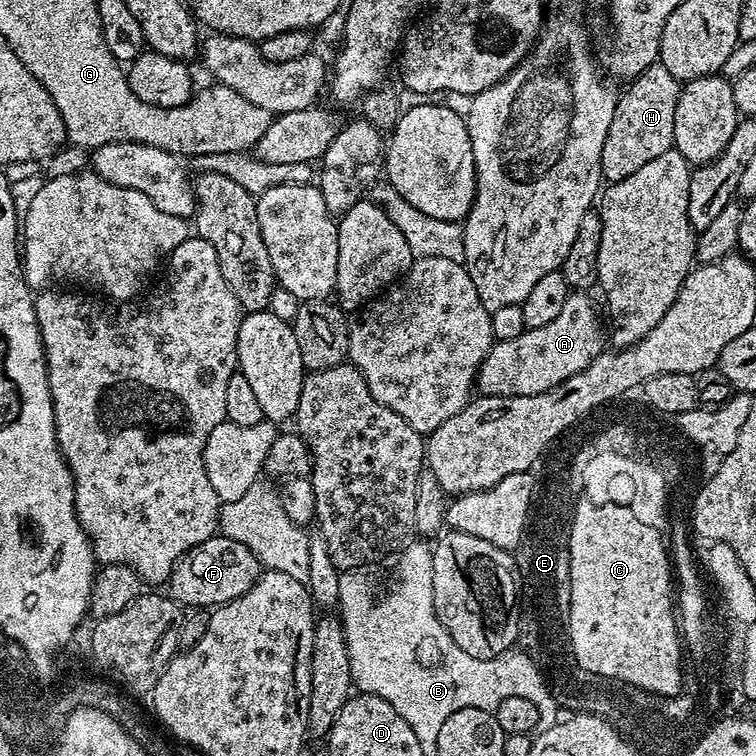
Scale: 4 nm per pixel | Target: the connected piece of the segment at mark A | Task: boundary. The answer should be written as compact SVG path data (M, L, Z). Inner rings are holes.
M572 292L562 306L561 313L547 326L525 329L518 338L495 341L489 350L482 366L479 368L476 388L481 395L494 397L528 397L551 392L558 385L580 373L593 360L600 356L606 346L606 332L598 314L584 292Z

